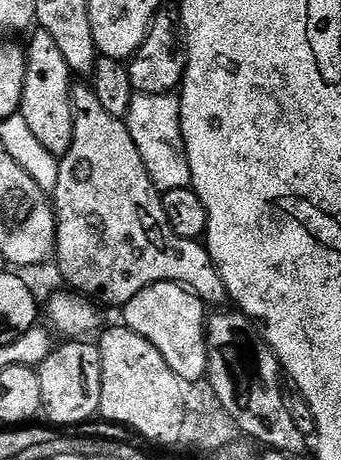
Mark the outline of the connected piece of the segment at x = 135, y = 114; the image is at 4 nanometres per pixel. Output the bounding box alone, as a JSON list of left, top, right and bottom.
[126,94,192,193]

